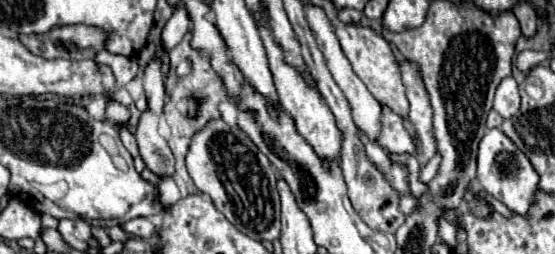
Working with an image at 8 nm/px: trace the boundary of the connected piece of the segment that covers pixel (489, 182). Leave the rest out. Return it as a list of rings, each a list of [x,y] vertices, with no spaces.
[[[492,128],[484,134],[484,138],[478,144],[478,170],[476,180],[482,184],[482,188],[496,200],[504,202],[512,212],[526,216],[528,210],[536,200],[538,194],[538,174],[524,152],[516,148],[516,144],[500,130]]]

